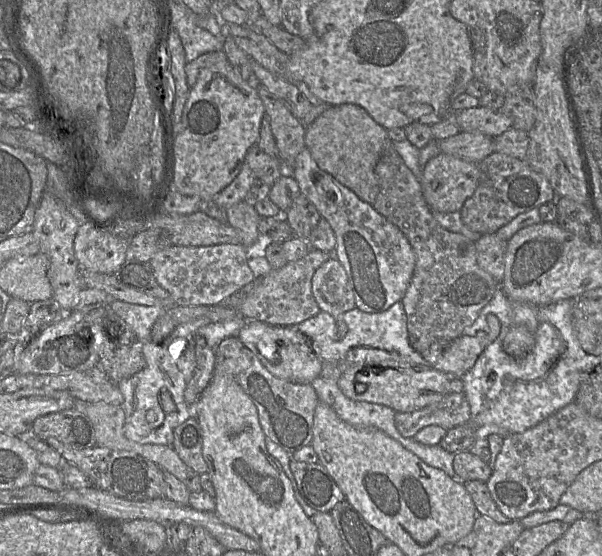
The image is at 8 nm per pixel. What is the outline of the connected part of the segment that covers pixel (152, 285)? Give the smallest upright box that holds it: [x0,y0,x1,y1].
[115,247,170,300]

